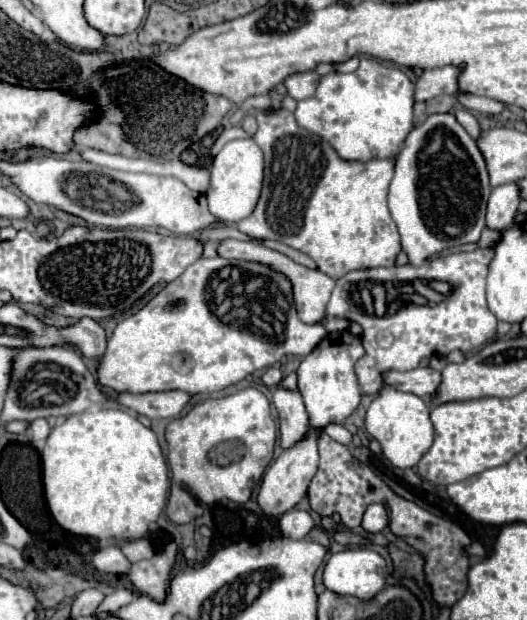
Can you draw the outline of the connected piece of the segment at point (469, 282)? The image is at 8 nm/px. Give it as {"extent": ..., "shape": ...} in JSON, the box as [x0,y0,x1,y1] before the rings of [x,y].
{"extent":[324,248,498,394],"shape":[[[478,248],[474,252],[458,252],[444,258],[434,258],[420,268],[412,268],[410,264],[406,264],[390,268],[354,270],[336,280],[336,288],[326,306],[324,320],[346,318],[348,322],[356,322],[362,326],[362,344],[366,354],[356,362],[356,376],[364,394],[376,394],[382,388],[380,374],[386,370],[412,370],[420,364],[422,358],[430,358],[434,354],[446,356],[452,350],[462,350],[470,354],[496,336],[498,320],[488,310],[484,292],[492,258],[492,248]]]}

